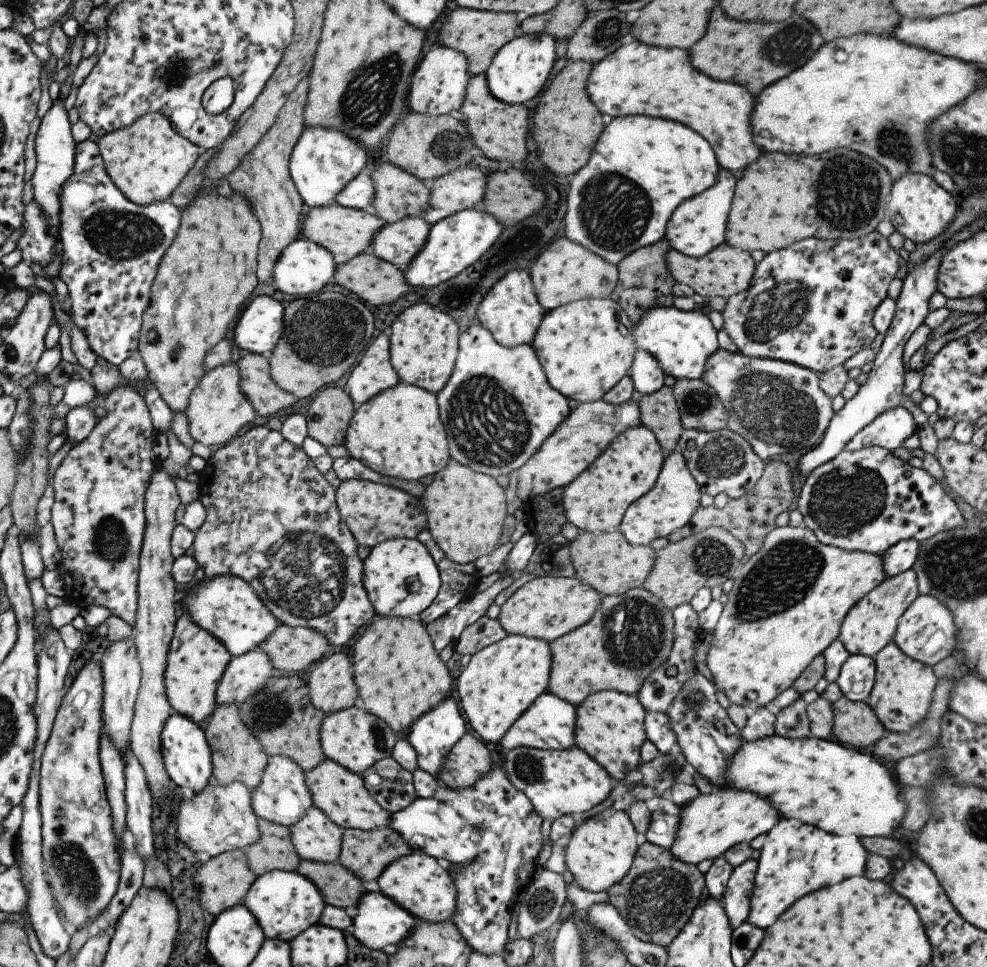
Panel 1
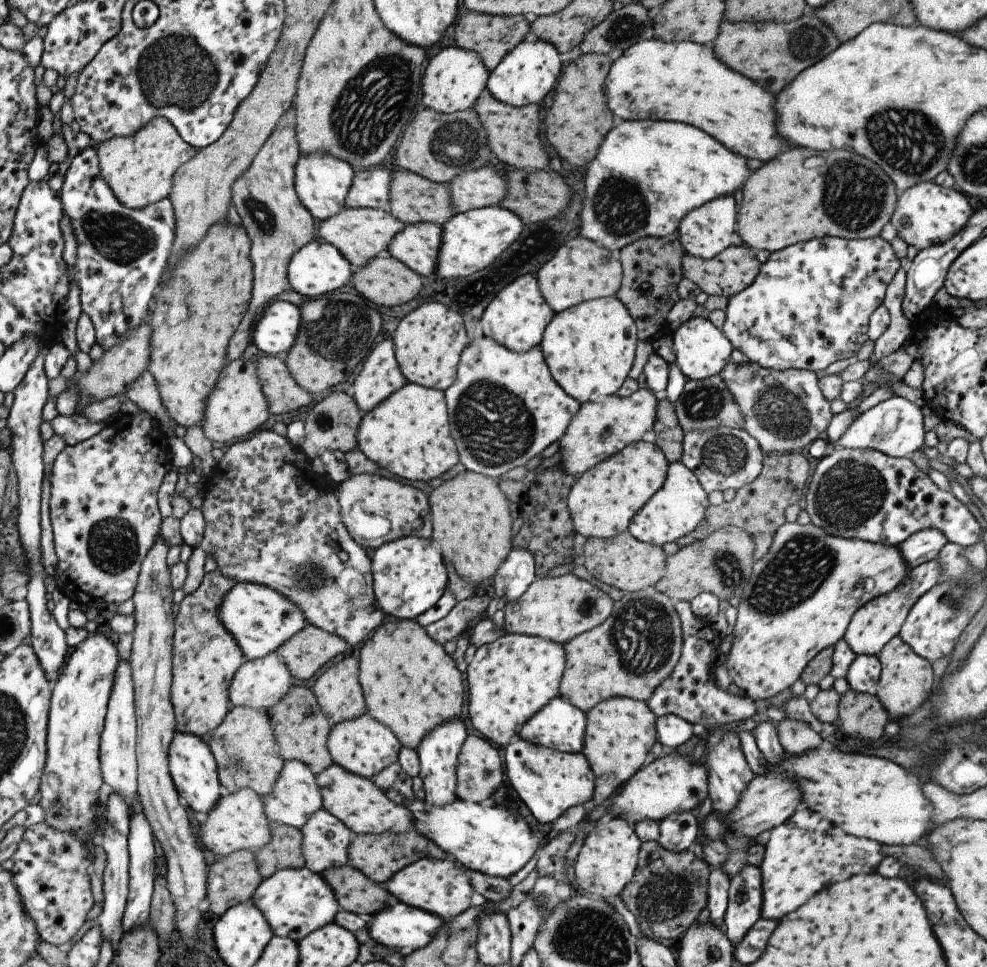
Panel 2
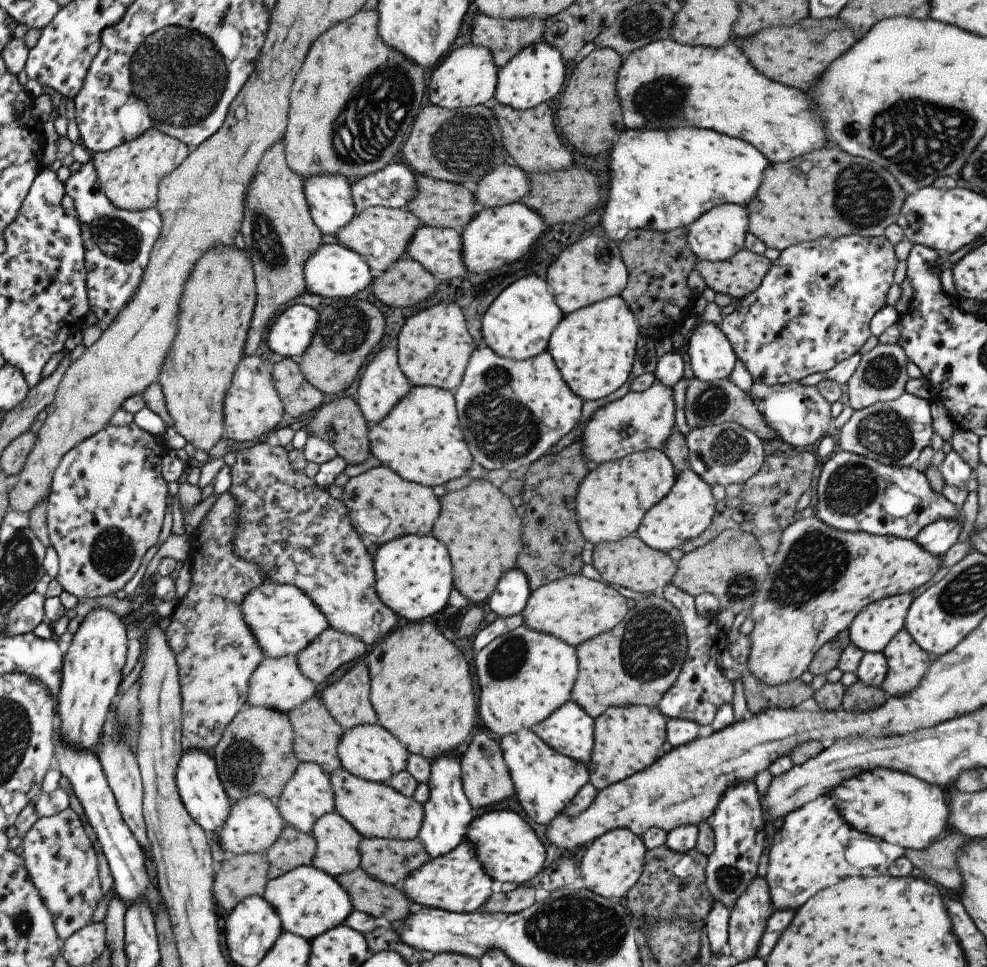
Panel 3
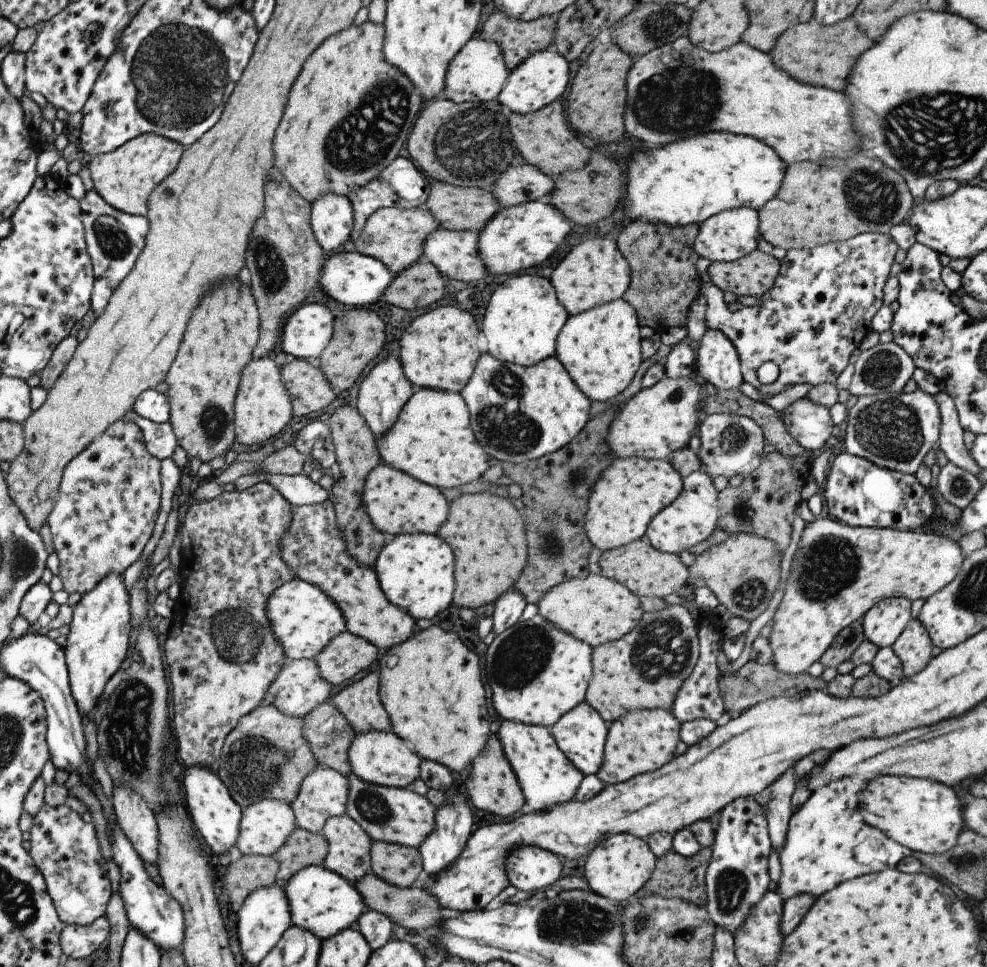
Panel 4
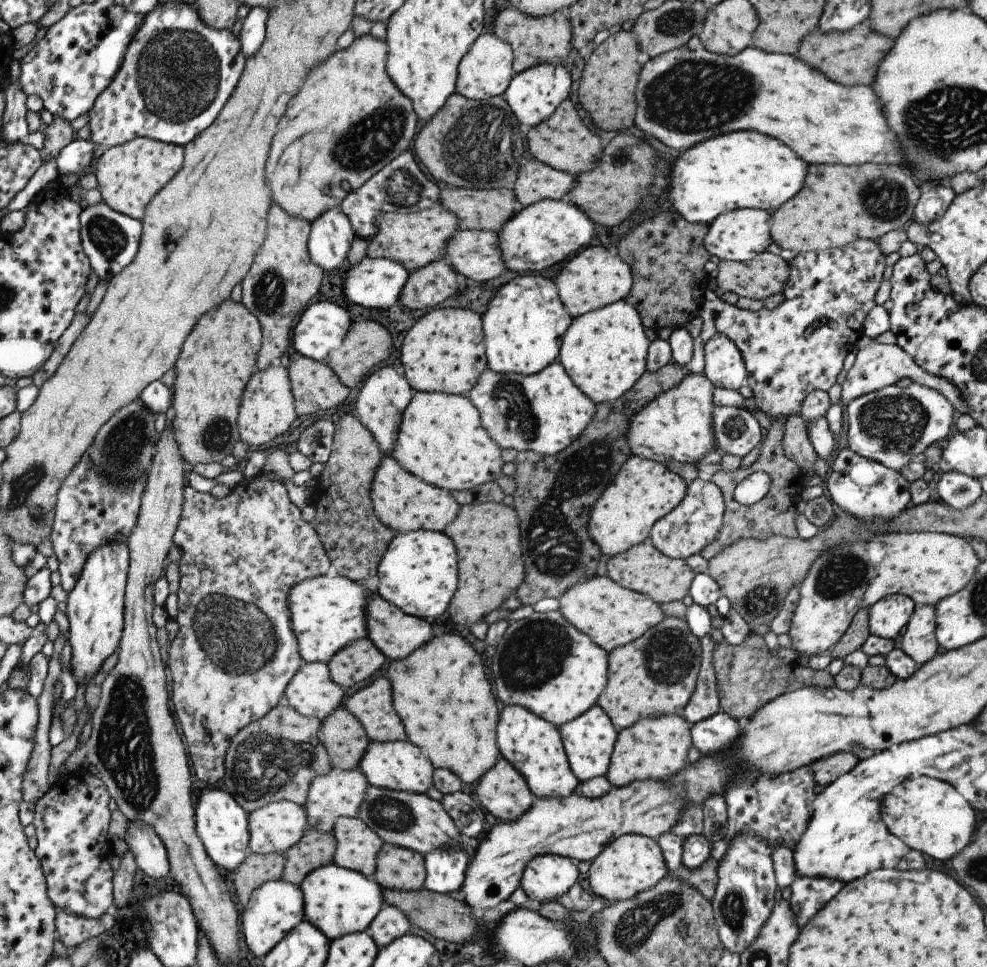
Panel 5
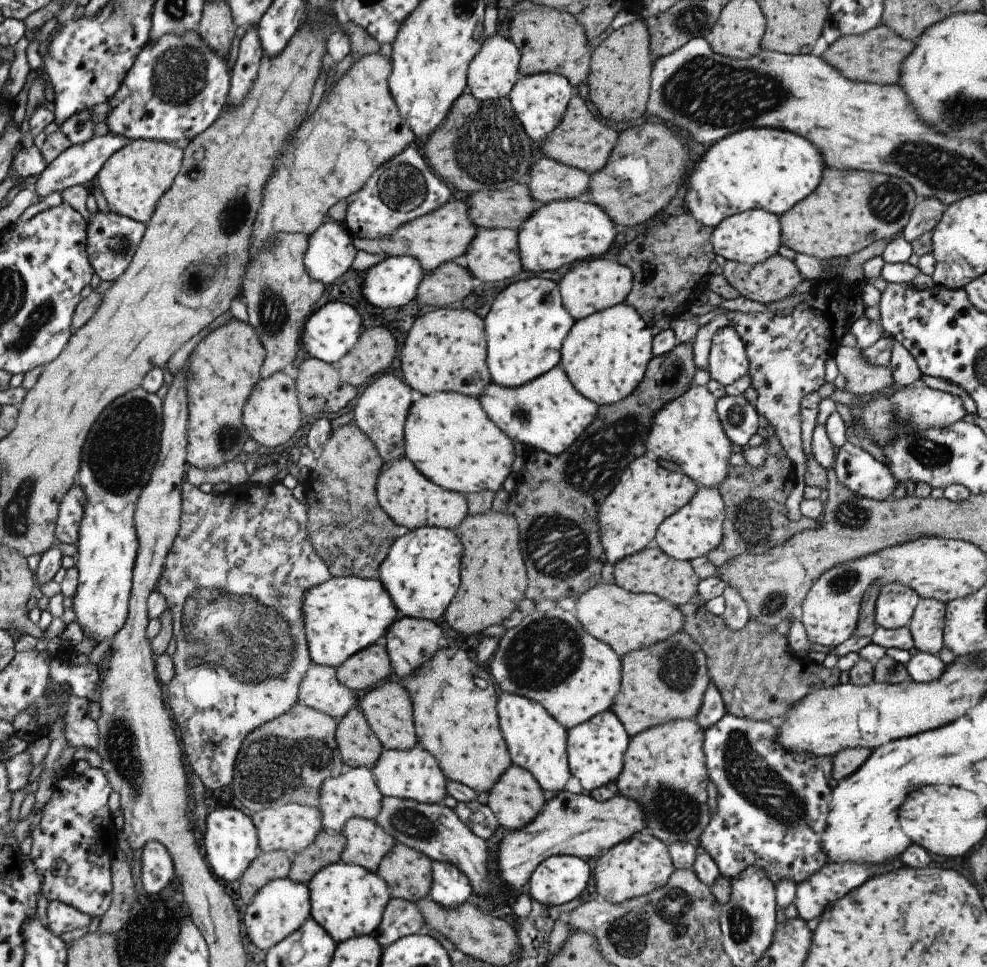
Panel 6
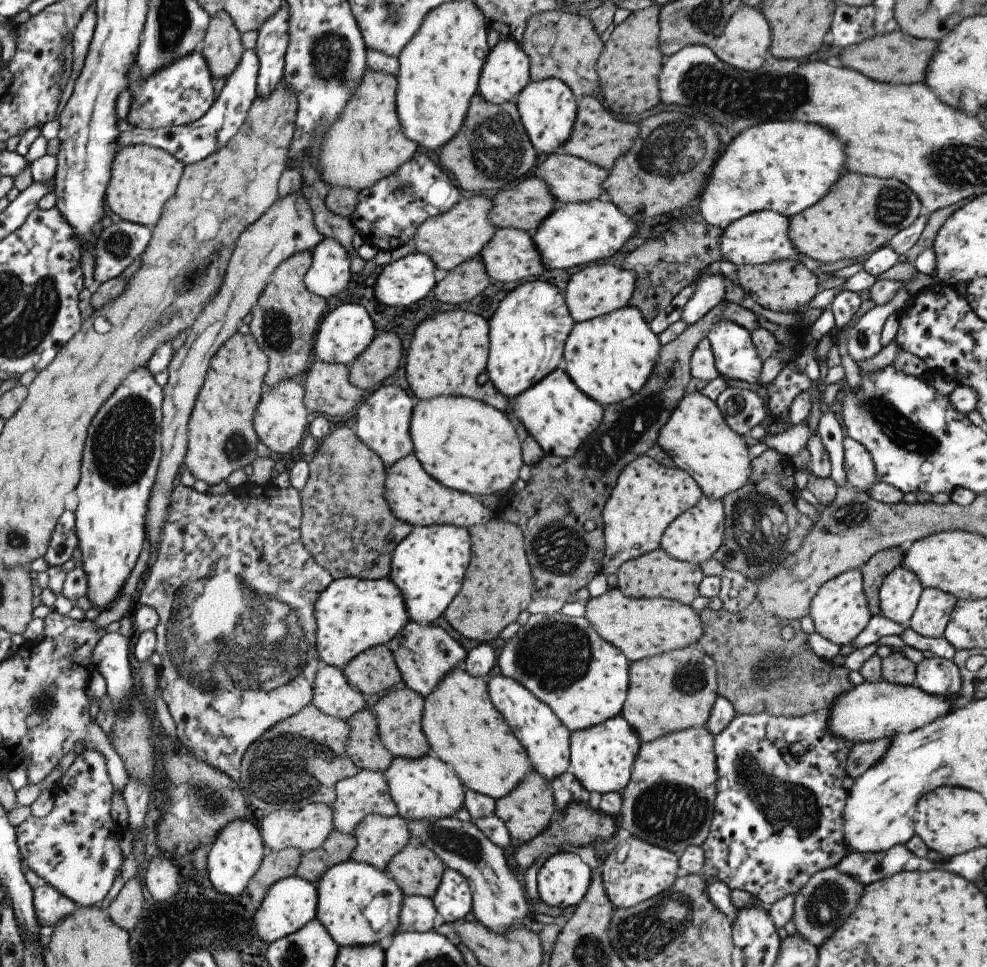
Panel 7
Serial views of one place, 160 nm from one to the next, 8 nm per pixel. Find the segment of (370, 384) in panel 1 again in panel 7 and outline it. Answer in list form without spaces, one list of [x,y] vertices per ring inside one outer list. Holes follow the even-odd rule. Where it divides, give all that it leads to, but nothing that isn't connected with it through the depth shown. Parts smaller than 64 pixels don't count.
[[[381,386],[363,398],[355,408],[355,436],[375,452],[385,467],[393,465],[413,452],[409,435],[409,422],[413,411],[413,400],[399,386]]]

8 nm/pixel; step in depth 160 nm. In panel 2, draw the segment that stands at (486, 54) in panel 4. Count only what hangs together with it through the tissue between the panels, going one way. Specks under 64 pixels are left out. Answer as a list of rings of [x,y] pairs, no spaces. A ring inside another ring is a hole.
[[[457,46],[442,48],[429,59],[421,76],[421,106],[438,113],[454,113],[471,109],[476,98],[485,90],[487,69],[476,52]]]

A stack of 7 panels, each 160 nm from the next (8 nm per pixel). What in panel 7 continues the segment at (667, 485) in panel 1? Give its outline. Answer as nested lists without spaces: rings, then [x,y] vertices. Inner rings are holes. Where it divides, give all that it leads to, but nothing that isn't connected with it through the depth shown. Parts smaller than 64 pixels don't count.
[[[702,495],[700,500],[697,500],[697,504],[685,510],[685,512],[681,512],[681,515],[677,516],[665,528],[659,542],[660,549],[674,560],[699,565],[712,558],[713,554],[721,547],[724,529],[724,512],[720,500]]]

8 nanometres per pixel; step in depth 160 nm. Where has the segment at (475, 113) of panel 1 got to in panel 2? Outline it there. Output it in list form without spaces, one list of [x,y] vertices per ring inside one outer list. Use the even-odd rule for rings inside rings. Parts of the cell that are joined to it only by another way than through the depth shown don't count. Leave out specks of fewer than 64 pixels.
[[[485,88],[476,98],[471,109],[477,113],[477,118],[486,132],[486,143],[489,150],[495,154],[497,161],[505,162],[514,169],[524,171],[552,169],[552,162],[549,161],[543,150],[543,144],[539,140],[539,134],[543,132],[542,111],[536,103],[514,107],[495,100]]]

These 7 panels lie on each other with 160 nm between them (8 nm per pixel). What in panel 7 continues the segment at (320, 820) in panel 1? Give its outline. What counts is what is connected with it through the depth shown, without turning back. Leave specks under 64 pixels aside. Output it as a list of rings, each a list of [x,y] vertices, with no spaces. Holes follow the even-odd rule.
[[[379,814],[365,816],[351,834],[356,844],[349,859],[369,864],[379,871],[385,870],[389,860],[405,848],[411,837],[408,823],[403,818]]]

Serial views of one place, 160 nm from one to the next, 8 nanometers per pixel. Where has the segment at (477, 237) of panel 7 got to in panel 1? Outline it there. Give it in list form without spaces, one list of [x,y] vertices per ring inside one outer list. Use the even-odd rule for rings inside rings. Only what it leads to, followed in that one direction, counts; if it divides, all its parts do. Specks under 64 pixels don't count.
[[[333,202],[324,207],[305,208],[300,222],[300,236],[322,246],[331,254],[335,264],[352,259],[353,255],[368,252],[372,236],[385,223],[377,215],[359,209],[339,206]]]

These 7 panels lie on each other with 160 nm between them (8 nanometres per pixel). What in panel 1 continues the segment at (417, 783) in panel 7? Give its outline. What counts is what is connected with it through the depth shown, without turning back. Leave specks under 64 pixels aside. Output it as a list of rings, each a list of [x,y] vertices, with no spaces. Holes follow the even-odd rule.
[[[351,706],[333,714],[326,714],[319,727],[318,739],[325,759],[332,760],[357,775],[374,762],[390,756],[396,742],[393,734],[384,720],[378,719],[365,709]]]

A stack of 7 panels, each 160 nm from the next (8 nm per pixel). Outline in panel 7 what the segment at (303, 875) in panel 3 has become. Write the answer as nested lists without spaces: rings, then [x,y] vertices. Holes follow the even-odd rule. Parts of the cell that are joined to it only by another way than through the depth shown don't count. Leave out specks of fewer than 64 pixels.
[[[348,859],[329,868],[320,876],[315,886],[317,890],[315,919],[325,928],[338,947],[369,946],[378,944],[385,936],[394,936],[404,895],[384,871]]]

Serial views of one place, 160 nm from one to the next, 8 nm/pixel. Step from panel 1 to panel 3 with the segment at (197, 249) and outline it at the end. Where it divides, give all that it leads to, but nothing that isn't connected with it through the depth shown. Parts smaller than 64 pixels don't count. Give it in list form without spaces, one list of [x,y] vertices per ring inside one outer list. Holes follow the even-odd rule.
[[[213,246],[197,260],[193,272],[185,280],[179,312],[176,318],[176,335],[170,344],[161,365],[156,382],[160,384],[164,405],[172,418],[172,426],[194,449],[207,450],[211,448],[224,434],[222,423],[222,402],[225,391],[230,385],[241,354],[244,354],[243,342],[249,328],[249,321],[255,300],[253,290],[253,272],[249,254],[231,246]]]

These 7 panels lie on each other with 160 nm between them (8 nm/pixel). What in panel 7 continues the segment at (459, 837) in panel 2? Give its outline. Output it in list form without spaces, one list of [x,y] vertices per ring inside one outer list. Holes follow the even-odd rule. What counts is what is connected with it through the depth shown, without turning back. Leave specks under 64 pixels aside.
[[[562,851],[549,856],[537,872],[537,894],[547,906],[561,909],[577,906],[587,893],[591,871],[577,854]]]

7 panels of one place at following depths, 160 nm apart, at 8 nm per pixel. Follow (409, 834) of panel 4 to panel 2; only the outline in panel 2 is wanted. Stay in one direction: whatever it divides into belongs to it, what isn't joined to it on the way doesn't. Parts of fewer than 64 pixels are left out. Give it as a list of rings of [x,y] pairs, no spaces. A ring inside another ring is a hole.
[[[335,763],[316,774],[315,778],[320,788],[322,807],[340,820],[354,836],[384,832],[400,833],[412,828],[412,817],[408,809],[390,801],[371,779],[347,772]]]

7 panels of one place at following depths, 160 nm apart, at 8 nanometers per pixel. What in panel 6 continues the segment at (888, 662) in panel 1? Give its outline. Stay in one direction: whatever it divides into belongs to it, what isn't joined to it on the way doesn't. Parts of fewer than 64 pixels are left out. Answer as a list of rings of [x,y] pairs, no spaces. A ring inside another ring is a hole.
[[[919,599],[907,624],[913,648],[919,653],[937,655],[943,647],[942,630],[945,603],[935,599]]]

